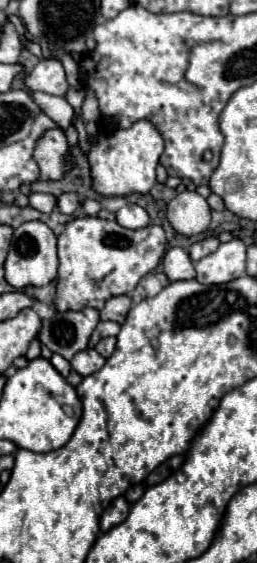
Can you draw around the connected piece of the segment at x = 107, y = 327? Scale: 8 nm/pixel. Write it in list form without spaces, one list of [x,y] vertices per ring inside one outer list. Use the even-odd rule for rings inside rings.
[[[99,322],[97,324],[97,328],[95,328],[95,332],[93,332],[93,336],[91,336],[91,342],[89,342],[89,346],[93,348],[101,338],[105,338],[105,336],[117,336],[117,332],[119,332],[119,324],[117,322]]]

